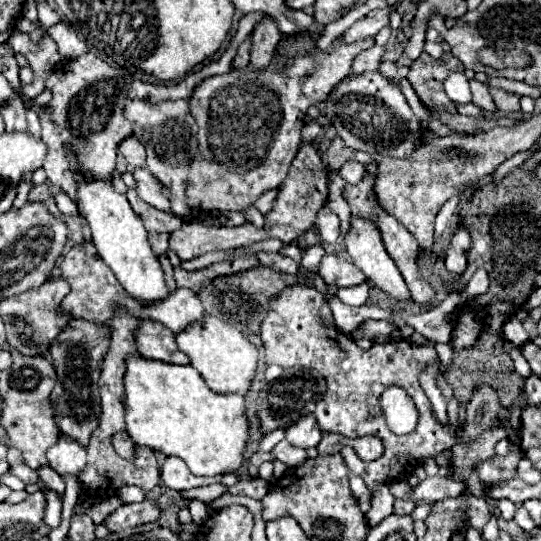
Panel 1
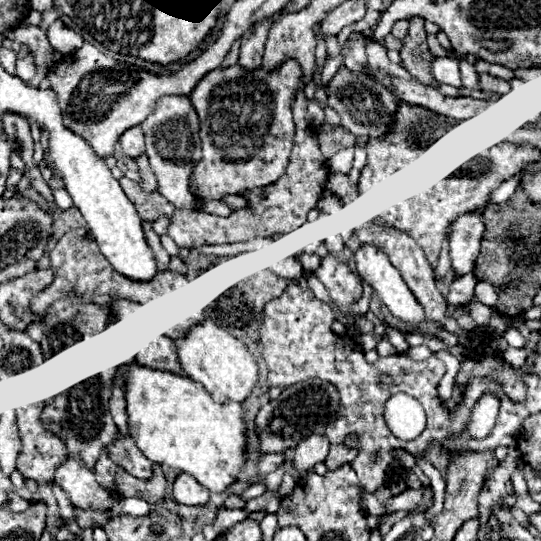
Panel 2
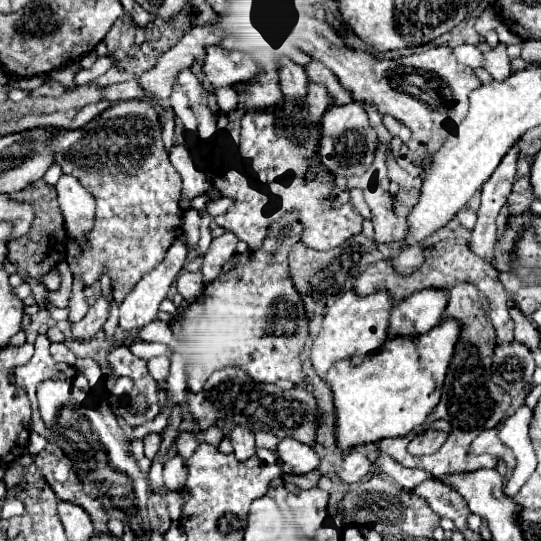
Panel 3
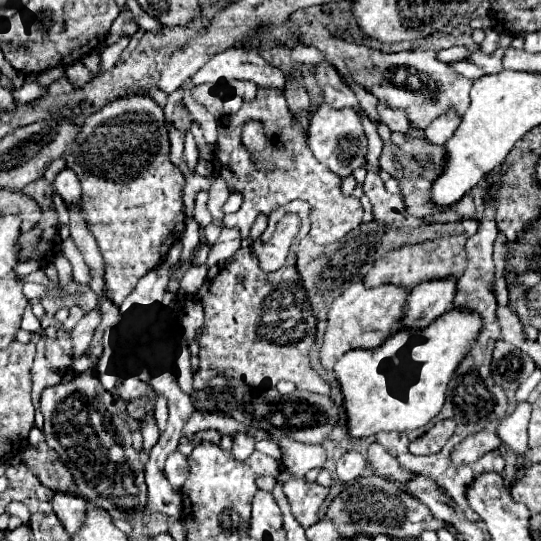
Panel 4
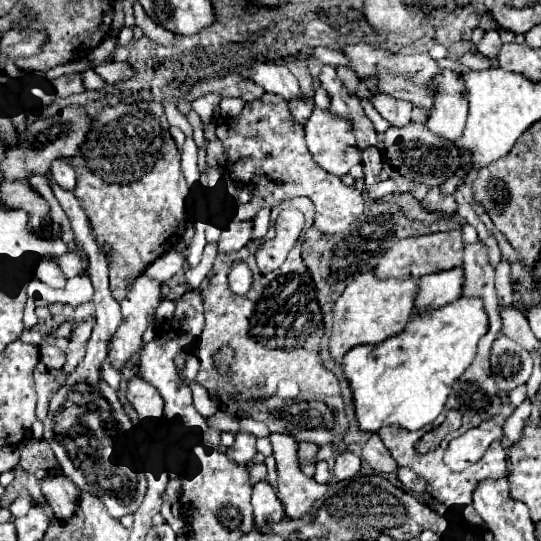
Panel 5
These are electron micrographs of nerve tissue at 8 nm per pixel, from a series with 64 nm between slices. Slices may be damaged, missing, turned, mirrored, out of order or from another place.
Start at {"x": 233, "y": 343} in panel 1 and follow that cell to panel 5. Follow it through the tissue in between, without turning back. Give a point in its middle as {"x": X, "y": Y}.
{"x": 370, "y": 309}

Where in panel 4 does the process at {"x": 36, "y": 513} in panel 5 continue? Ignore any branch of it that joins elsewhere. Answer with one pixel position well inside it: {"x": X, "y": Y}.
{"x": 18, "y": 540}

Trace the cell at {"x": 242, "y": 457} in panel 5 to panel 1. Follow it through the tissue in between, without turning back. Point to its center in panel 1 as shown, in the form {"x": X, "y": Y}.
{"x": 305, "y": 434}

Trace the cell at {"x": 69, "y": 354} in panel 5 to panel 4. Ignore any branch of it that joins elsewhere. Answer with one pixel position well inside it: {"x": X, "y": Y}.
{"x": 81, "y": 336}

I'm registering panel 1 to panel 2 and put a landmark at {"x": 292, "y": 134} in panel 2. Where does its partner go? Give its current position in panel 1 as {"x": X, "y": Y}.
{"x": 298, "y": 144}

